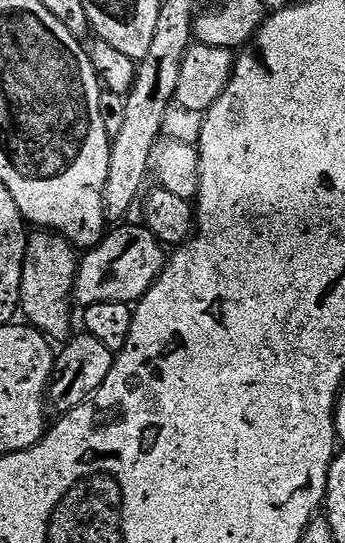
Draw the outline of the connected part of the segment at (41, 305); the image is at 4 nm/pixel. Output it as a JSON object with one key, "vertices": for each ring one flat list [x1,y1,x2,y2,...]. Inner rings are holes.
{"vertices":[[36,229,29,234,22,269,19,310,28,318,25,320,37,331,47,335,49,340,64,341,73,334,71,315,73,304,70,300,74,295,77,270,77,248,63,235,57,235,56,232,47,229]]}

